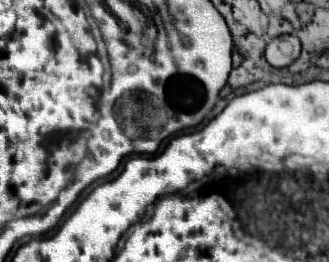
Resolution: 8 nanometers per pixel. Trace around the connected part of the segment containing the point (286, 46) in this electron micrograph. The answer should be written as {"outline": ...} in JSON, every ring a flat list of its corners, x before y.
{"outline":[[279,36,273,38,267,48,265,48,265,58,273,68,285,68,289,66,293,60,297,60,301,52,301,42,297,36]]}

